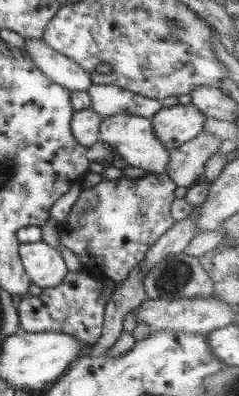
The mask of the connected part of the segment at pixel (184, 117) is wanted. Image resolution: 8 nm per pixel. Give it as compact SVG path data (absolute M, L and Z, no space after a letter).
M192 103L161 106L150 118L152 132L169 152L202 131L204 117Z

